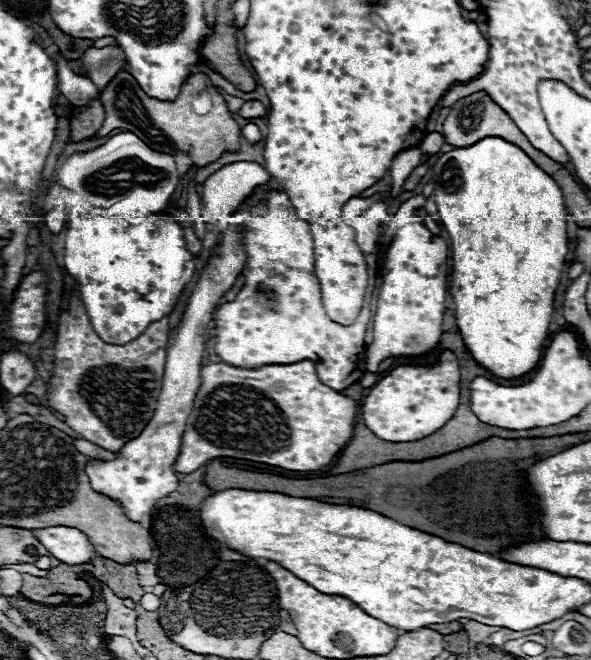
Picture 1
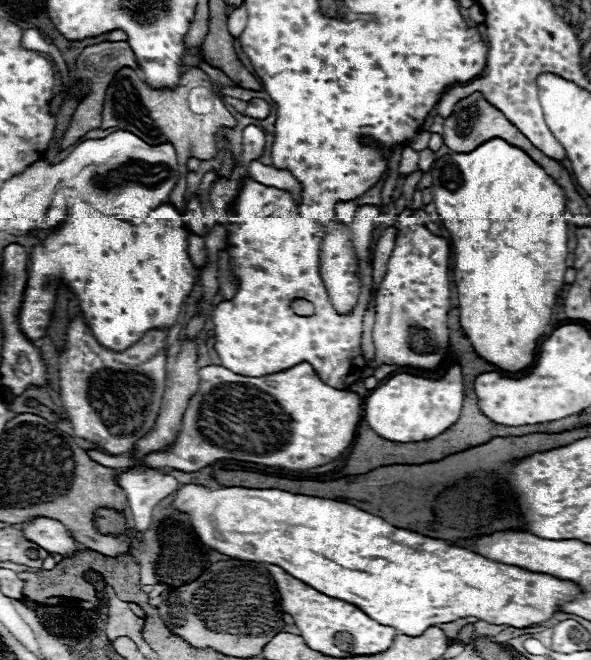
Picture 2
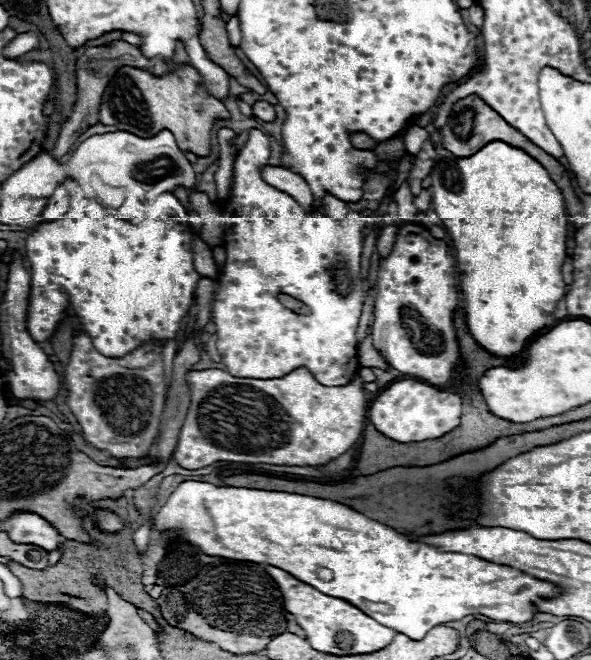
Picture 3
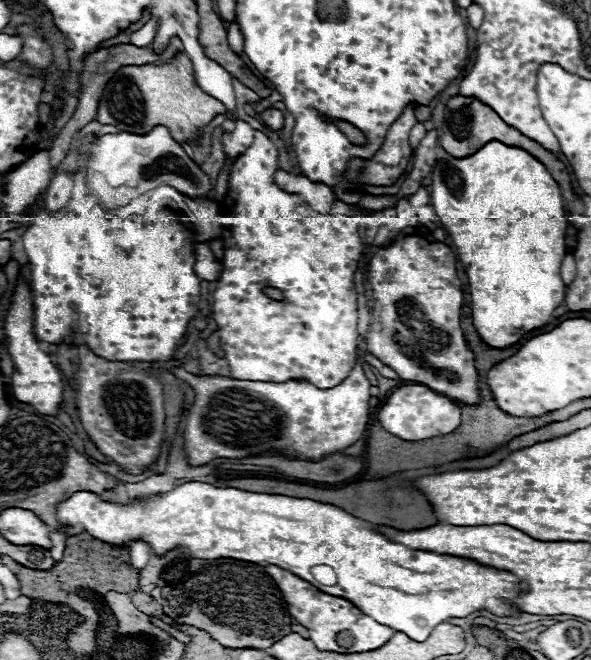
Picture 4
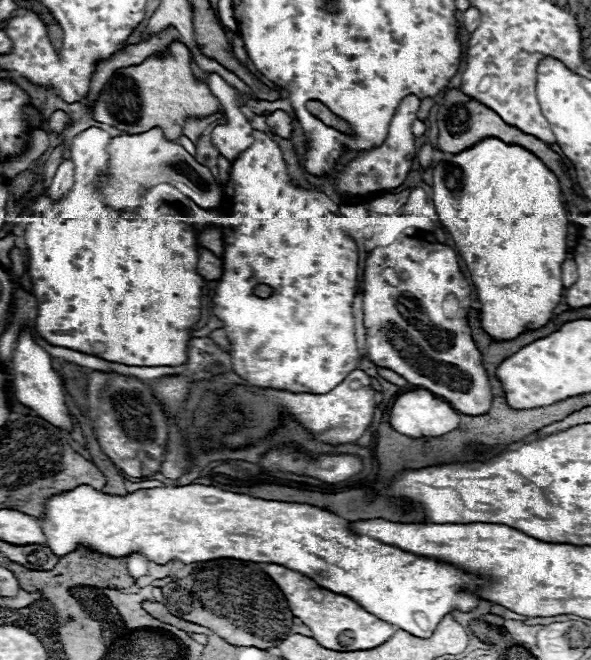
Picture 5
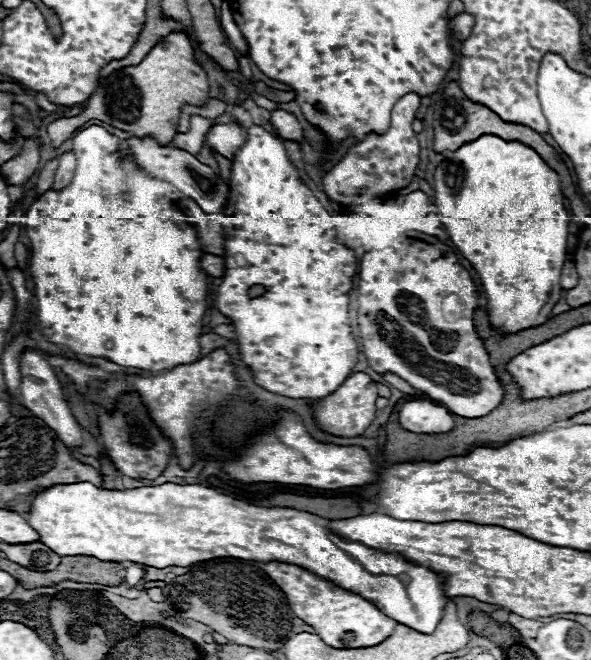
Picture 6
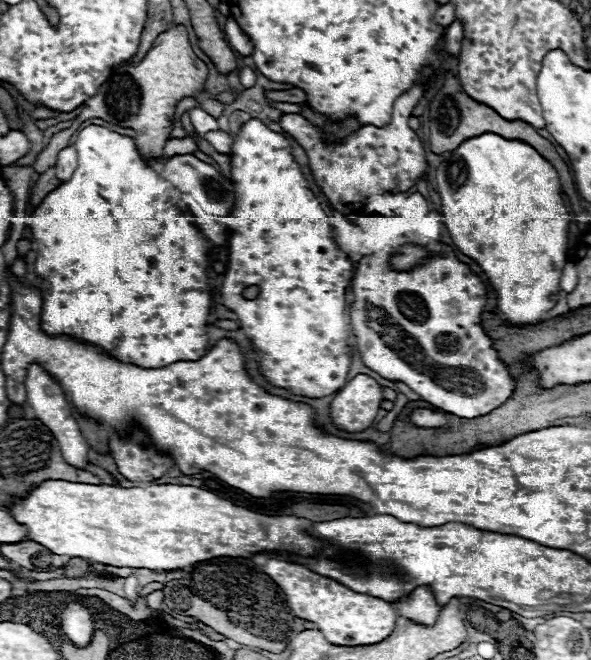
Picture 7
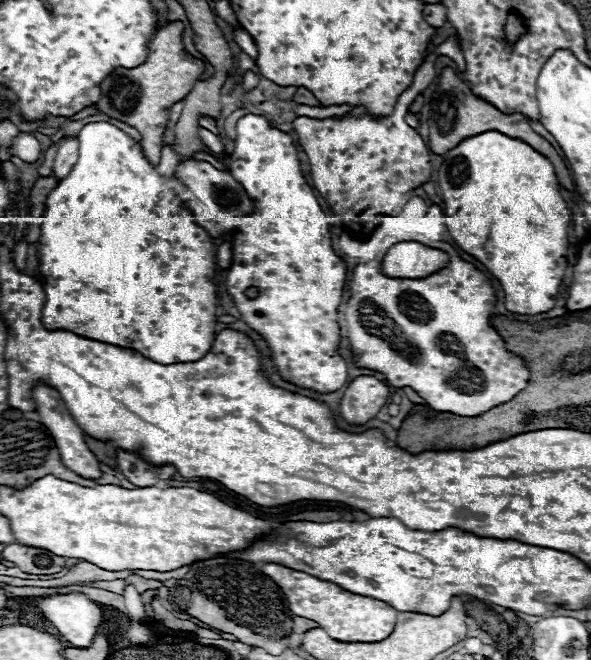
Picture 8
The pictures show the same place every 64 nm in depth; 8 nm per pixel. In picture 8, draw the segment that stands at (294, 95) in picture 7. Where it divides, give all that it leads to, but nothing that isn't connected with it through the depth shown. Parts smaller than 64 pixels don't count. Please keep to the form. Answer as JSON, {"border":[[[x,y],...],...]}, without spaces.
{"border":[[[298,88],[296,96],[294,96],[294,102],[306,104],[306,106],[320,106],[320,102],[316,100],[316,96],[310,90],[306,90],[306,88]]]}

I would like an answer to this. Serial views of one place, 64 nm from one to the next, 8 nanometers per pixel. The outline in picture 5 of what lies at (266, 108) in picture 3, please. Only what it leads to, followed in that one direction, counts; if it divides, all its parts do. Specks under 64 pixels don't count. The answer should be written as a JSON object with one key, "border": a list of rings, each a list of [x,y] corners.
{"border":[[[274,110],[266,116],[266,122],[270,126],[270,130],[282,138],[290,138],[292,136],[292,118],[282,112],[282,110]]]}

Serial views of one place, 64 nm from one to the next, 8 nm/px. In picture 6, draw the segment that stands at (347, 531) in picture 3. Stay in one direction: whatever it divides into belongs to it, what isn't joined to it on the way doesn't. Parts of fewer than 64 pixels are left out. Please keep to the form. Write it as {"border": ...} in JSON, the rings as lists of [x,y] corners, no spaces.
{"border":[[[90,482],[78,484],[56,484],[42,490],[34,502],[30,512],[22,514],[26,522],[40,534],[40,542],[44,542],[50,550],[56,550],[60,556],[94,556],[102,562],[134,562],[152,568],[168,568],[168,566],[190,566],[196,562],[212,560],[212,558],[244,558],[244,560],[278,560],[302,566],[322,578],[332,580],[340,588],[356,592],[366,600],[378,604],[390,618],[396,622],[414,628],[424,634],[432,634],[436,624],[442,618],[444,606],[448,598],[442,594],[442,578],[426,568],[418,568],[406,562],[398,554],[386,554],[382,550],[372,550],[360,542],[342,540],[340,536],[328,530],[326,518],[312,516],[308,512],[290,510],[290,508],[264,508],[254,506],[244,500],[236,500],[224,496],[212,488],[200,484],[160,484],[160,486],[144,486],[132,490],[108,490],[98,488]]]}

